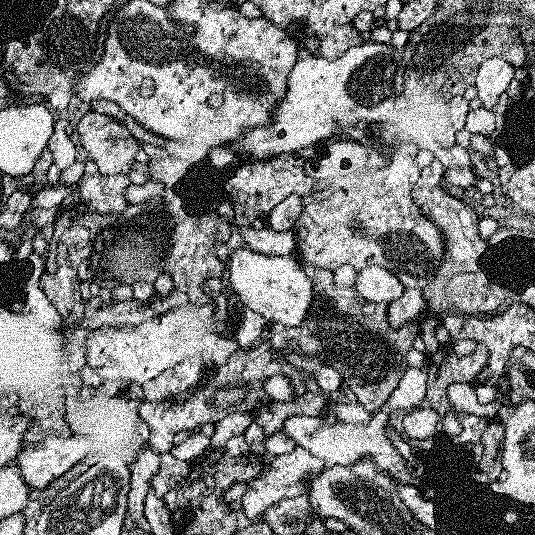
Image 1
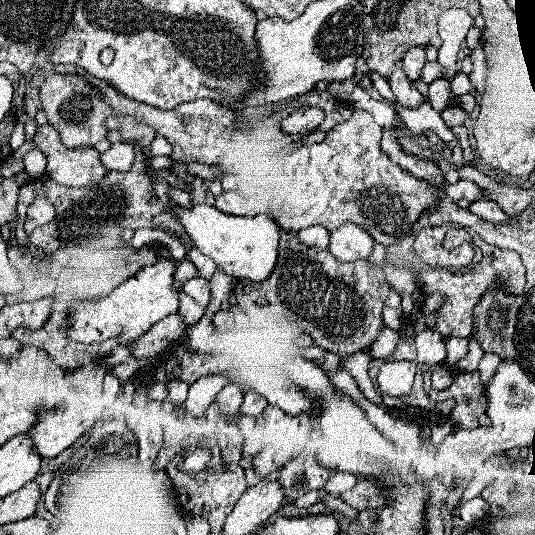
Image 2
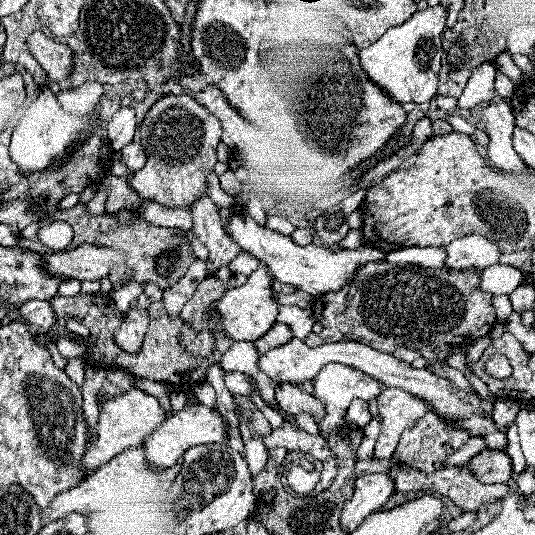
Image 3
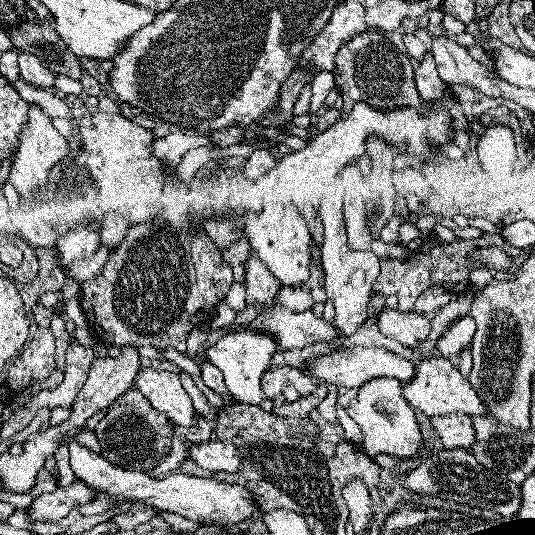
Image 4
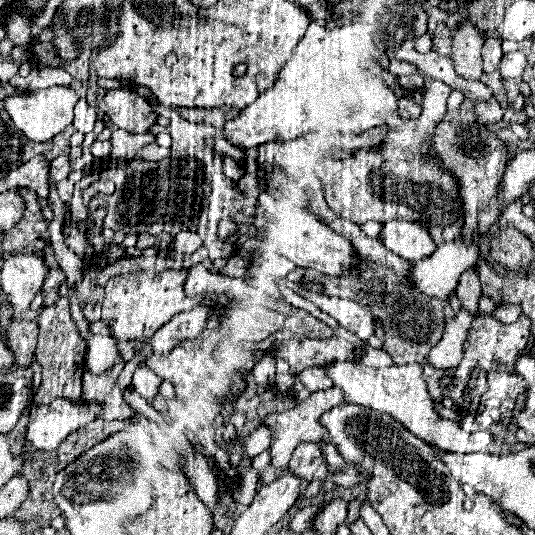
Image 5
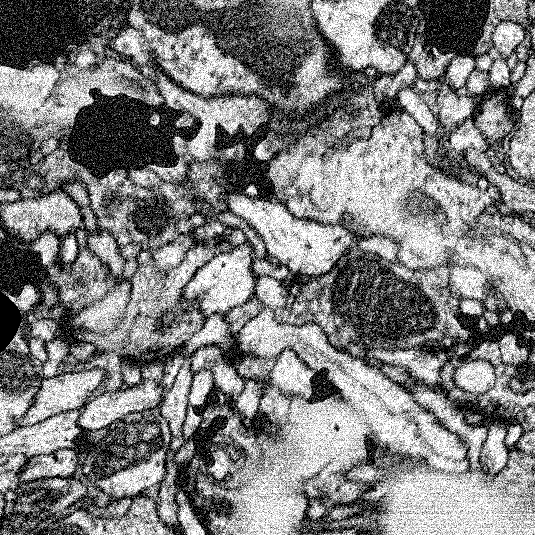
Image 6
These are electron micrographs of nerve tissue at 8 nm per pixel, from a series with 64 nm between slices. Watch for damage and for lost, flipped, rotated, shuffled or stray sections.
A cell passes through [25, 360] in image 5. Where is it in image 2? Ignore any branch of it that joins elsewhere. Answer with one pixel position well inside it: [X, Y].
[11, 349]

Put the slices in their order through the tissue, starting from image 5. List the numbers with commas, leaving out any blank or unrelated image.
5, 1, 2, 6, 3, 4

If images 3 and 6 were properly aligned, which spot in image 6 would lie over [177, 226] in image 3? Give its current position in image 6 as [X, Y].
[156, 188]

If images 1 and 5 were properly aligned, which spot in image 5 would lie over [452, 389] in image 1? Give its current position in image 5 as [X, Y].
[488, 357]

